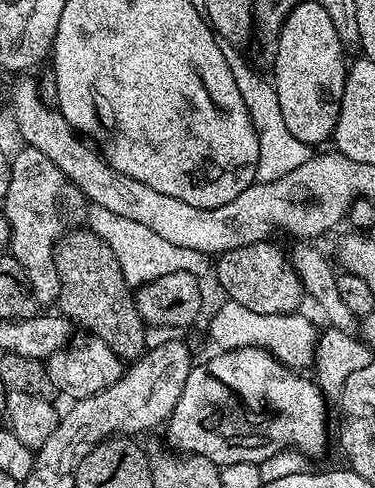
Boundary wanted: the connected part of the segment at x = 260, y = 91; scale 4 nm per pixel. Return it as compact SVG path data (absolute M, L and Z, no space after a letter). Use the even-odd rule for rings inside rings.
M222 45L224 59L228 59L228 67L232 67L232 79L236 79L236 87L240 87L240 96L248 107L248 115L252 119L252 127L256 127L256 139L260 143L260 159L258 160L257 180L270 181L280 179L296 167L300 167L312 155L311 146L300 143L292 131L284 123L284 115L280 115L280 99L276 95L273 84L260 77L254 70L246 66L242 58L243 50L236 45Z

